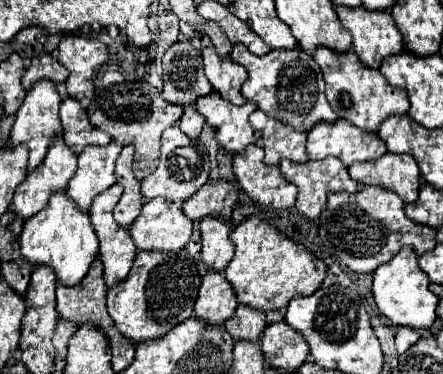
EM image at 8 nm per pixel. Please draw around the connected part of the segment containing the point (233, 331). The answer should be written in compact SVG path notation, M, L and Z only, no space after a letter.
M240 303L224 327L234 337L234 341L258 341L266 327L266 313Z

